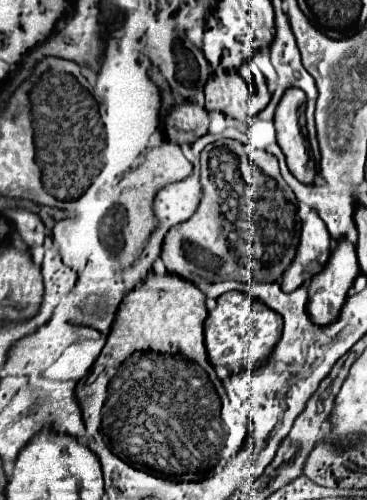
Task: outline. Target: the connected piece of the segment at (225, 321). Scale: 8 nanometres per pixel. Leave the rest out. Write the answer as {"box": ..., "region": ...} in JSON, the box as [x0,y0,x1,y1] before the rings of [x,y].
{"box":[205,292,283,374],"region":[[[227,292],[217,300],[215,310],[209,312],[205,320],[205,346],[207,346],[207,356],[213,366],[225,366],[229,374],[241,374],[241,372],[251,372],[255,366],[263,366],[267,358],[271,358],[271,350],[275,350],[275,342],[279,342],[279,334],[283,332],[283,318],[267,308],[261,302],[251,300],[243,292]]]}

